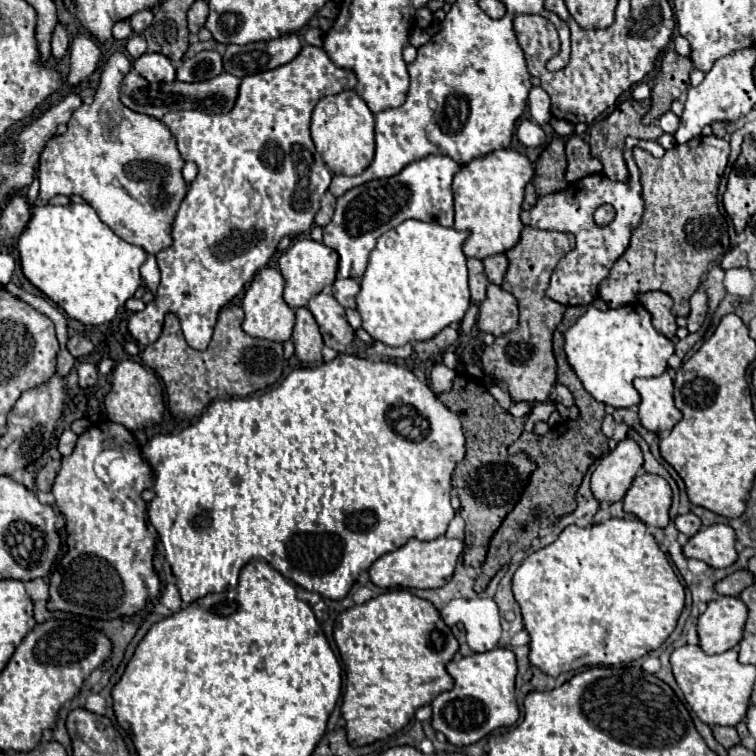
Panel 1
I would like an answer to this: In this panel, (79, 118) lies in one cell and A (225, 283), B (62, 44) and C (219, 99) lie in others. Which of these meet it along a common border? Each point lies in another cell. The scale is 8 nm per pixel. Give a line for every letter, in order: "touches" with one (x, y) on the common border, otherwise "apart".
A: touches (172, 221)
B: apart
C: touches (129, 107)

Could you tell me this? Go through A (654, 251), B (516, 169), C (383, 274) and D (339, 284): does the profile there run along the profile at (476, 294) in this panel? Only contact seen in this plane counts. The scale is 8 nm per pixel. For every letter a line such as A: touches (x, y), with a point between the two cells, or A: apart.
A: apart
B: touches (475, 257)
C: touches (468, 281)
D: apart

